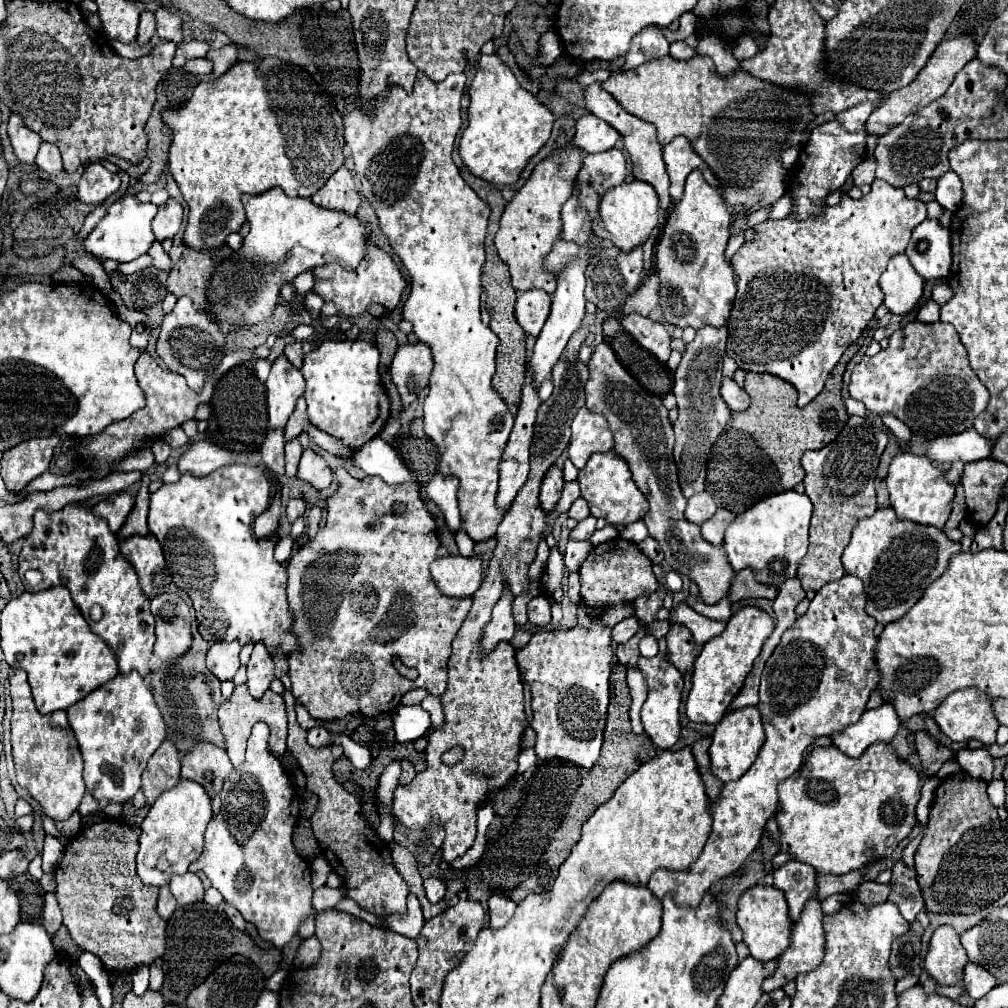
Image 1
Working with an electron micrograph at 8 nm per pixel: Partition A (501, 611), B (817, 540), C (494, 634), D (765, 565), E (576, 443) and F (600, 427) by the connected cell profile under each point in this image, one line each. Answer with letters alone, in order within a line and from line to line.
A C
B
D
E F

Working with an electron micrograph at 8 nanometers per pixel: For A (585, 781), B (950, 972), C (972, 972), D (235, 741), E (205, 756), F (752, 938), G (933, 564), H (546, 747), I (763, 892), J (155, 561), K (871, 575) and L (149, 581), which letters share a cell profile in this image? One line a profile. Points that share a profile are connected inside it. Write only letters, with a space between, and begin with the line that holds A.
A
B
C
D
E
F I
G K
H
J L

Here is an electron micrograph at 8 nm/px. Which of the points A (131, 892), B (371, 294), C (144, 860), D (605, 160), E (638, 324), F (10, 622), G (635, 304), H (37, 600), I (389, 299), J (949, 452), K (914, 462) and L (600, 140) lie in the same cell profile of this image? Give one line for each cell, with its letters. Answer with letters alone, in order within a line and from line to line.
A
B I
C
D
E
F H
G
J
K
L

